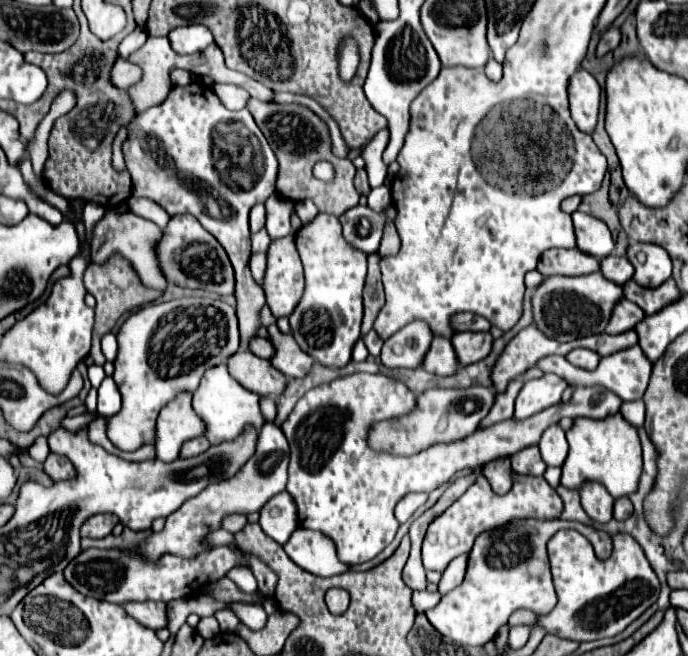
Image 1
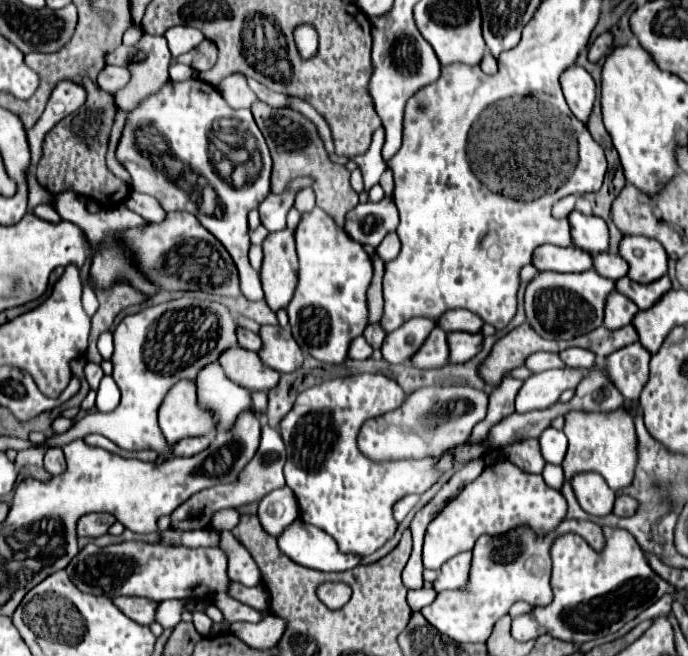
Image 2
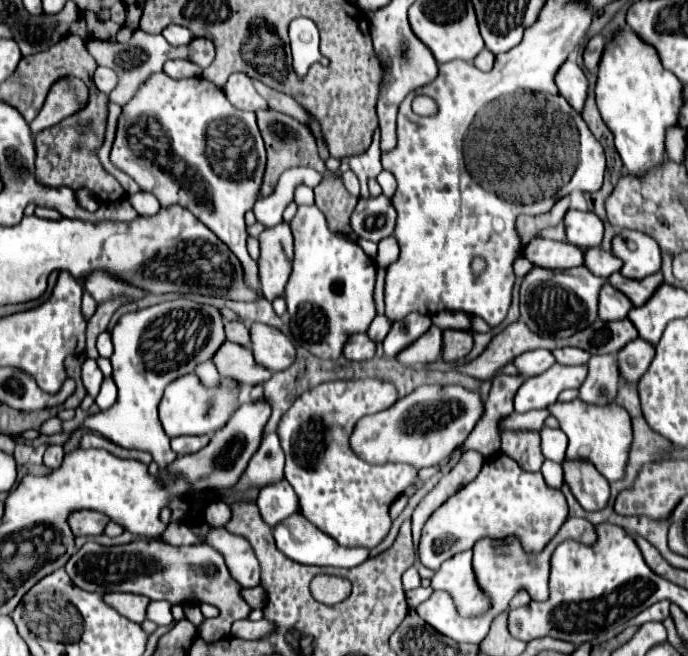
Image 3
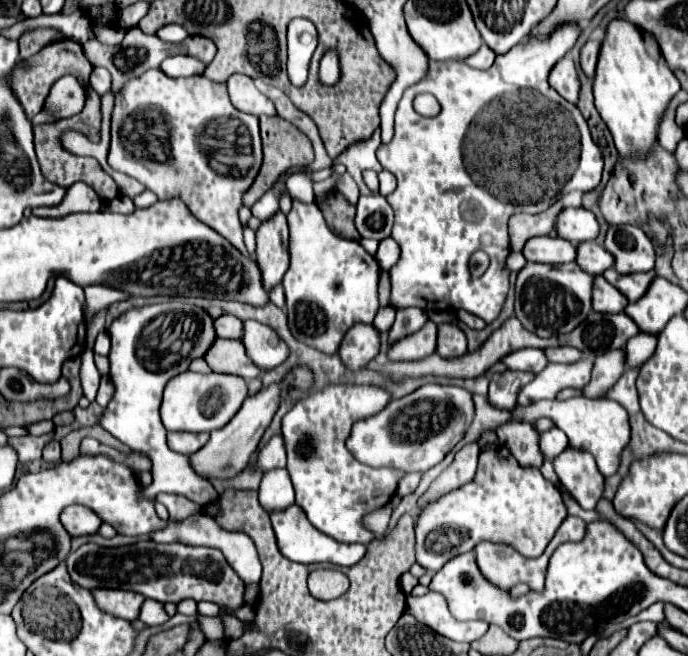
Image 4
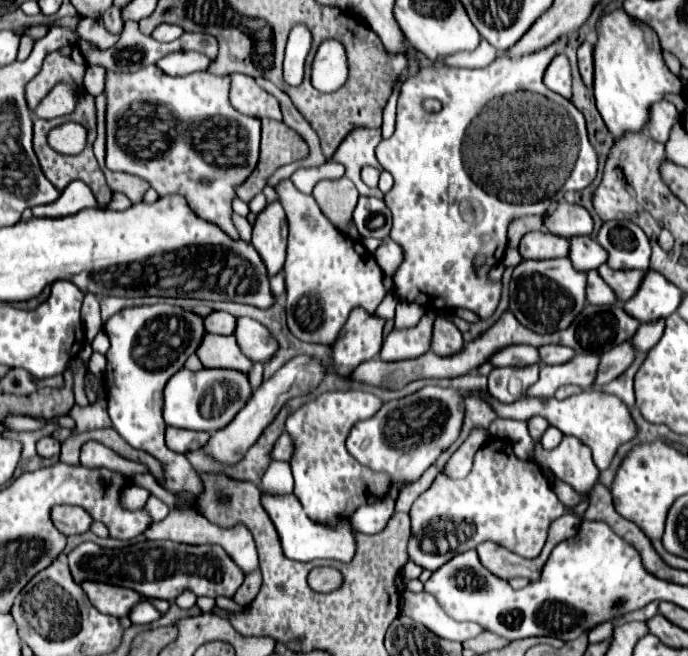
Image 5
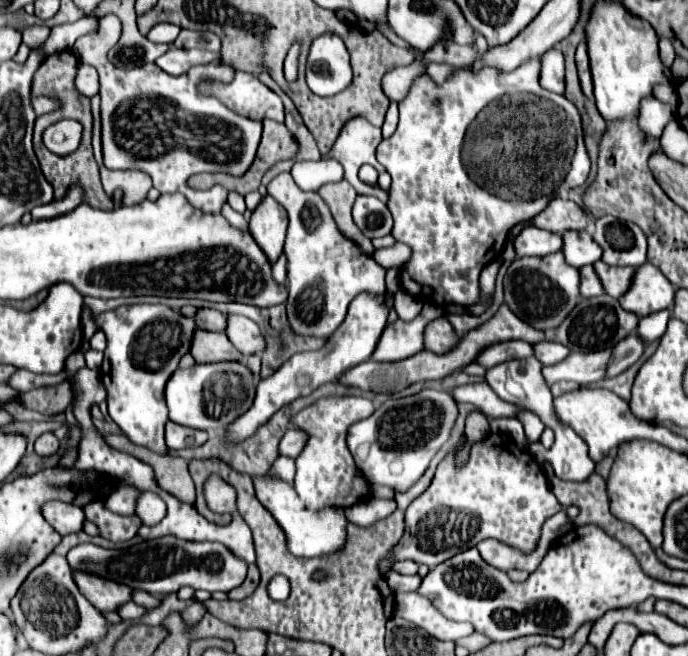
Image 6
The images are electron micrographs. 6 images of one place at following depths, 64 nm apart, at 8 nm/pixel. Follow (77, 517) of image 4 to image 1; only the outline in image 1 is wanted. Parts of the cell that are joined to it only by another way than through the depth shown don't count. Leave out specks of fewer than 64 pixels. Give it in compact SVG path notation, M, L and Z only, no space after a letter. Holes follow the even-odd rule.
M96 514L96 516L90 516L82 524L80 534L88 536L88 538L104 538L112 532L112 528L116 524L118 524L118 518L114 514Z

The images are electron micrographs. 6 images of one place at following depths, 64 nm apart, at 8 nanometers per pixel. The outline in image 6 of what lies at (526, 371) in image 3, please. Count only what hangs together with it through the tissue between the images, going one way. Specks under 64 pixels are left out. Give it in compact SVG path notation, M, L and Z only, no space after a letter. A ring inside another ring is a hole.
M508 340L508 342L498 342L488 348L484 348L474 362L478 362L484 368L492 368L500 362L506 360L516 360L516 358L528 358L532 356L532 346L526 344L524 340Z

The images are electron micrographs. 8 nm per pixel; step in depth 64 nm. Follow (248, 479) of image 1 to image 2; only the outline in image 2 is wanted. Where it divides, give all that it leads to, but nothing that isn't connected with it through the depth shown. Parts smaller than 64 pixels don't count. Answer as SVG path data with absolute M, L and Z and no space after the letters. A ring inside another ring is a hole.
M262 426L262 440L260 440L260 448L254 454L254 458L246 464L246 468L240 472L238 480L232 484L220 484L214 488L206 488L198 494L194 494L192 498L188 498L184 504L180 504L174 512L172 512L172 528L176 530L200 530L200 528L208 528L210 518L214 512L222 510L222 508L240 508L246 506L254 500L260 500L262 496L266 496L268 492L284 486L284 468L286 462L286 452L284 452L284 442L280 440L280 434L270 428L270 426Z

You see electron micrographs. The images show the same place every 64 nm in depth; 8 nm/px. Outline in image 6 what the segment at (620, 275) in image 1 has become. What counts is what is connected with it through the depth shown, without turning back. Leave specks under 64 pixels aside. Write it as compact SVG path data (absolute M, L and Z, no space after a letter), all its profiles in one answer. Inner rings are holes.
M568 230L562 234L562 254L568 264L574 268L580 268L584 264L594 264L602 258L602 248L592 240L592 236L586 230Z

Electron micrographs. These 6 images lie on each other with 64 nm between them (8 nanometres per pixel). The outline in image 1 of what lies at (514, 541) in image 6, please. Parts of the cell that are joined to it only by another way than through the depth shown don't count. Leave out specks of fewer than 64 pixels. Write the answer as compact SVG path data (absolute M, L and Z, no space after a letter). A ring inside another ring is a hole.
M512 472L512 488L506 494L496 494L490 482L482 475L478 480L448 508L444 510L430 526L422 544L422 562L426 570L442 572L452 558L472 550L474 540L492 528L500 528L512 520L536 518L536 520L556 520L562 514L562 498L556 490L544 480L544 476L524 476Z

